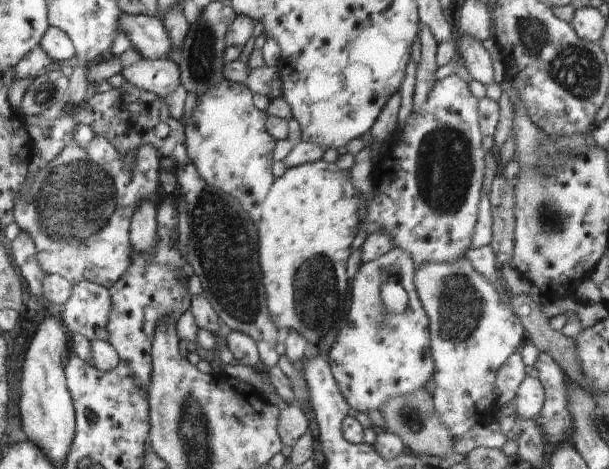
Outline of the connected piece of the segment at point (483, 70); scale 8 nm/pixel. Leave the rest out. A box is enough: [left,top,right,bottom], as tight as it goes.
[457,35,495,87]

